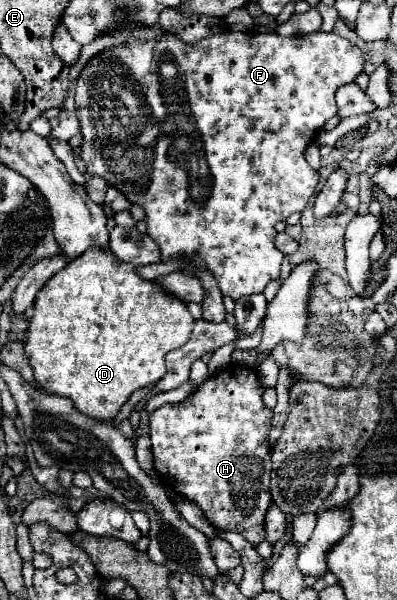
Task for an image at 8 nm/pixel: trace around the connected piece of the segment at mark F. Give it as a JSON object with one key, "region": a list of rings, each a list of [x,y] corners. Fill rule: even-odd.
{"region":[[[222,31],[212,37],[206,37],[194,45],[184,45],[178,37],[170,33],[162,33],[158,39],[140,43],[130,41],[124,47],[114,47],[110,51],[100,53],[90,61],[90,65],[82,71],[76,87],[76,107],[78,117],[82,123],[82,135],[84,145],[80,157],[84,159],[88,173],[100,175],[108,181],[108,185],[114,185],[118,191],[122,191],[128,201],[138,203],[146,211],[146,223],[148,223],[148,235],[160,245],[162,255],[168,259],[184,259],[186,269],[182,273],[198,273],[198,267],[206,265],[220,289],[222,295],[232,297],[234,301],[242,295],[262,293],[264,287],[280,277],[280,265],[284,255],[274,247],[276,221],[284,221],[288,215],[296,211],[304,211],[308,205],[308,199],[314,195],[318,185],[318,171],[314,171],[308,161],[304,159],[304,151],[312,137],[318,133],[318,129],[336,115],[336,101],[334,93],[338,87],[354,83],[356,75],[364,71],[364,53],[360,47],[352,45],[350,41],[342,39],[336,33],[310,33],[310,35],[292,35],[292,37],[280,37],[278,33],[258,33],[258,31]]]}

